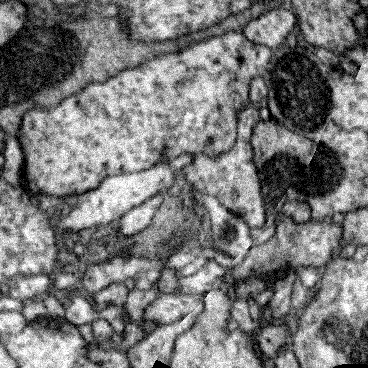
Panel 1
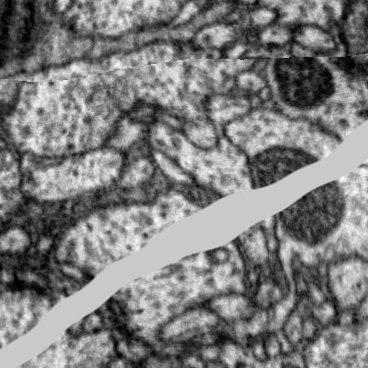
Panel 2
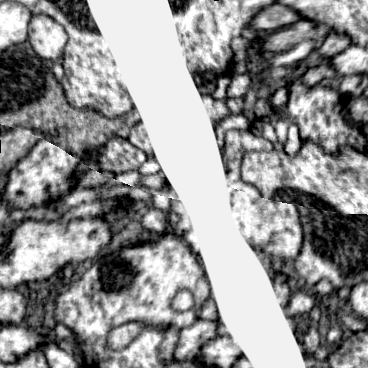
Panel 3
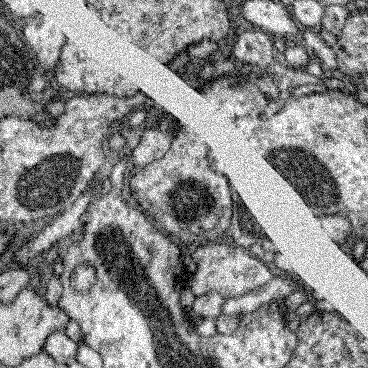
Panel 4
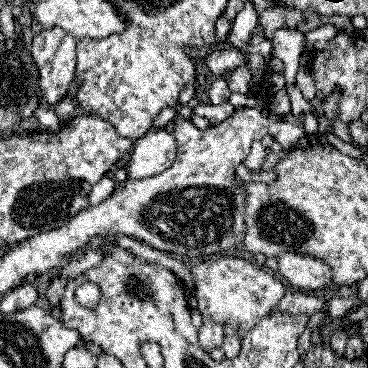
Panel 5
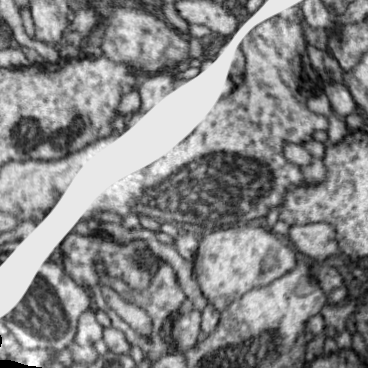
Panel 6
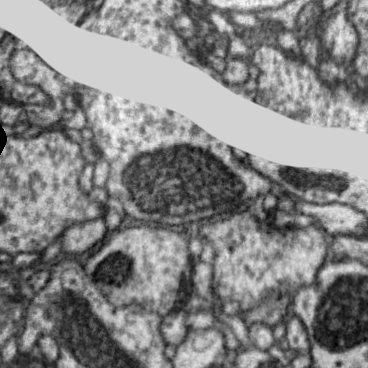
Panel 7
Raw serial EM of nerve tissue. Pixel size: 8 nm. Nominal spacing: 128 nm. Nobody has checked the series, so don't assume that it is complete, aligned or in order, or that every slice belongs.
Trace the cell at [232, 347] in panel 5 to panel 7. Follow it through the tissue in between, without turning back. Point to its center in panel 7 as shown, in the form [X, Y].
[172, 325]

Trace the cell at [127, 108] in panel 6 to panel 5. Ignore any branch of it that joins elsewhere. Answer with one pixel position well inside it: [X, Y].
[104, 189]

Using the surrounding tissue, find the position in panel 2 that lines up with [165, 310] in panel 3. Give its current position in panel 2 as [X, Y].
[198, 264]

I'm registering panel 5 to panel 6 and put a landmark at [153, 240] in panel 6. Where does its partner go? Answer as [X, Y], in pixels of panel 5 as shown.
[136, 263]

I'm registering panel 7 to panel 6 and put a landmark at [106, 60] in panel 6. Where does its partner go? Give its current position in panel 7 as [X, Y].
[287, 60]

